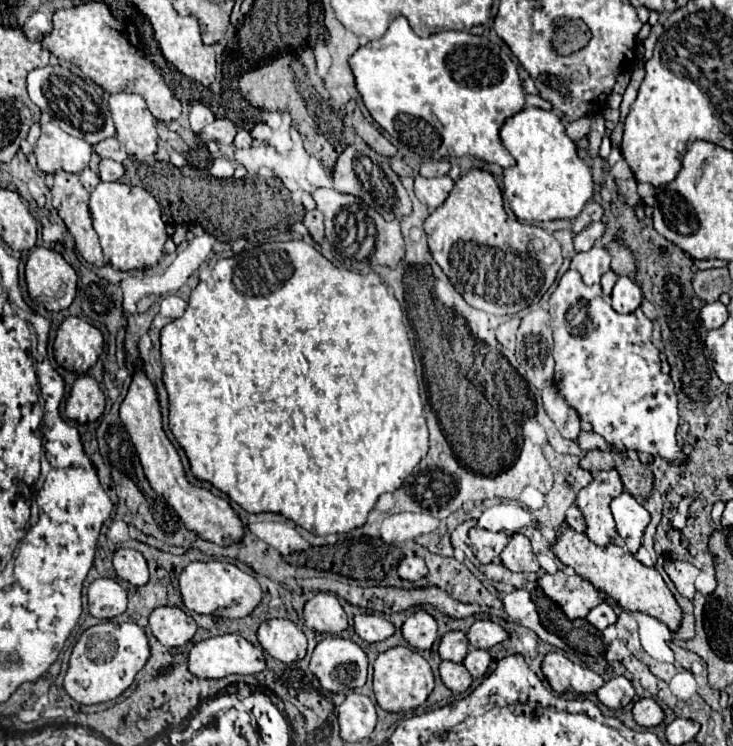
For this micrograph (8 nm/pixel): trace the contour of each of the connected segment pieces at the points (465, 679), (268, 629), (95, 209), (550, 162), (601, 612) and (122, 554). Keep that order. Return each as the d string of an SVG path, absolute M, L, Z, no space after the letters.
M443 660L439 666L439 674L443 684L451 690L451 692L467 692L471 686L471 674L467 672L467 668L463 664L455 664L449 660Z
M267 620L257 630L257 640L267 654L281 662L295 662L305 658L307 638L303 630L291 620Z
M99 182L91 192L89 210L103 254L115 270L149 268L161 260L163 244L167 240L165 222L161 220L161 208L157 200L145 188L123 182Z
M525 108L519 114L511 116L501 128L501 140L511 156L517 160L517 166L507 168L503 174L505 196L509 200L511 210L523 222L547 222L547 220L575 220L585 204L593 196L593 176L591 166L579 158L575 142L567 136L561 116L555 112L547 112L541 108Z
M601 602L597 608L593 608L593 610L589 612L587 620L589 620L597 630L605 630L607 626L611 626L611 624L617 622L617 614L615 614L615 610L613 610L609 604Z
M119 548L113 556L113 566L119 574L119 578L127 580L133 586L143 586L149 580L149 568L147 560L139 550L133 548Z

